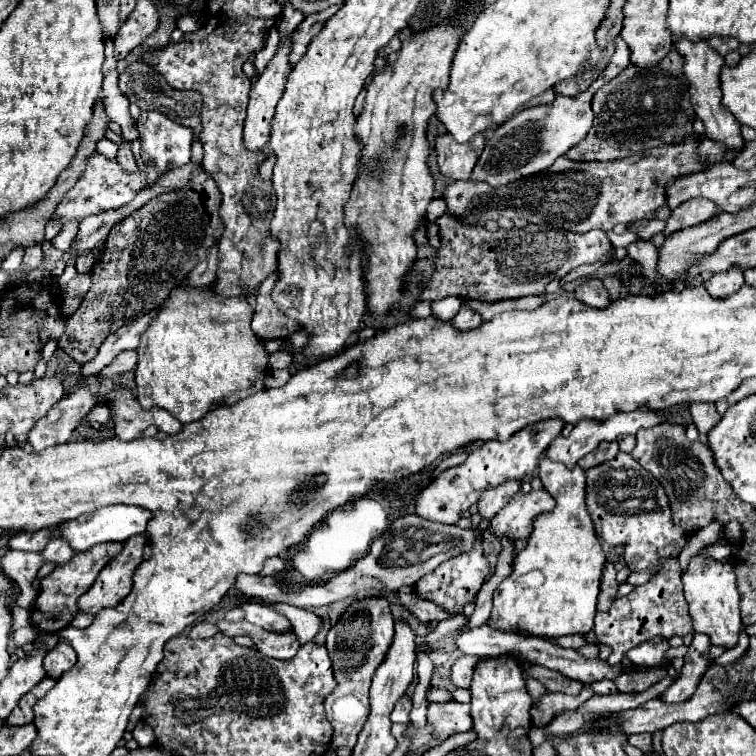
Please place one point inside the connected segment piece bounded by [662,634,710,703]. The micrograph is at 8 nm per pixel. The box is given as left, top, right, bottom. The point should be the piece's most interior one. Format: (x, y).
(696, 661)

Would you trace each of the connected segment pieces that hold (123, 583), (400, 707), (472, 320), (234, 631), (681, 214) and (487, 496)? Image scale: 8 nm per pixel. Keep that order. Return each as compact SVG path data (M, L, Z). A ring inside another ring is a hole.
M146 536L130 538L124 544L122 554L112 558L110 566L102 570L102 574L96 578L92 588L78 598L80 612L98 614L104 608L118 606L132 590L132 574L136 566L142 562L144 546L148 544Z
M406 694L406 696L402 696L402 698L396 702L396 706L394 706L392 714L390 714L390 720L392 720L392 722L400 722L400 724L408 724L408 722L410 722L410 718L408 718L410 710L412 710L412 702L410 702L410 696Z
M464 304L460 308L460 312L452 318L452 324L454 324L454 328L460 328L460 330L472 330L482 324L482 316L478 312L474 312L468 304Z
M222 620L218 622L218 629L230 638L234 638L238 634L250 636L262 654L266 654L270 658L278 658L278 660L292 658L300 648L300 640L294 632L270 632L270 630L250 624L246 620L236 623ZM234 626L238 626L238 628L234 628Z
M692 198L688 202L680 204L676 210L672 210L662 234L666 236L674 230L682 230L682 228L694 226L694 224L706 222L706 220L714 218L718 212L720 212L720 208L714 202L710 202L706 198Z
M508 480L502 486L496 486L492 490L486 490L482 498L478 500L478 514L482 514L486 520L490 520L498 510L506 506L506 502L520 490L520 480Z

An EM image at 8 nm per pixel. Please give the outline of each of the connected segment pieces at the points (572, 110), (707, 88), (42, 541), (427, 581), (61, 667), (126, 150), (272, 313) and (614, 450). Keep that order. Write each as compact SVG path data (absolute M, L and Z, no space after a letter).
M588 94L572 98L556 96L552 104L518 112L488 136L484 152L474 166L472 180L486 182L490 186L506 186L510 182L546 170L554 164L556 158L564 156L572 146L576 146L590 130L594 118L590 102L592 98Z
M678 38L678 42L674 42L674 48L684 58L684 78L690 84L690 88L688 88L690 90L690 102L696 110L696 116L706 126L706 138L710 138L714 142L724 142L730 148L726 160L732 162L732 158L736 154L734 150L742 148L744 140L740 136L740 124L734 120L734 116L728 110L722 110L722 104L720 104L722 92L720 92L718 74L720 74L720 68L724 66L724 58L714 48L710 48L706 40L692 42L690 38Z
M38 530L38 532L22 532L22 534L12 534L14 538L10 540L12 550L20 552L42 552L50 540L50 530Z
M476 540L470 552L458 554L446 562L442 562L442 566L438 566L434 572L426 574L426 578L416 582L416 594L424 600L436 602L440 606L446 608L446 612L450 612L452 616L460 614L464 604L468 604L470 600L474 600L474 596L478 594L480 586L484 584L484 578L488 574L488 562L482 554L482 540Z
M68 642L56 644L44 658L44 668L50 678L58 680L64 672L68 672L76 664L76 652Z
M122 142L118 146L118 156L116 158L118 158L118 162L122 164L124 170L134 170L136 168L136 160L134 160L134 154L130 150L130 142Z
M272 272L256 290L256 308L254 308L252 330L264 342L288 338L292 332L300 330L300 324L288 318L286 314L282 314L270 298L276 280L278 280L278 272Z
M616 440L614 442L602 442L602 446L598 446L594 452L590 452L588 456L584 456L578 464L584 470L588 470L588 468L594 468L598 464L604 464L604 462L612 460L616 454L618 454L618 442Z

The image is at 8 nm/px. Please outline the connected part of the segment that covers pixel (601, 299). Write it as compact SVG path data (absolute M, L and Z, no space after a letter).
M586 280L582 282L576 290L574 290L574 296L584 302L584 304L590 304L594 308L604 308L606 304L610 304L610 298L608 298L608 292L602 284L602 280Z

